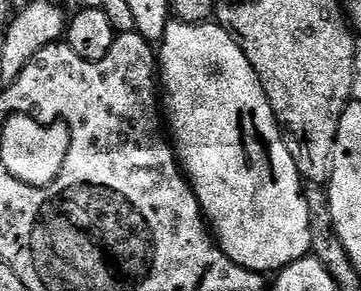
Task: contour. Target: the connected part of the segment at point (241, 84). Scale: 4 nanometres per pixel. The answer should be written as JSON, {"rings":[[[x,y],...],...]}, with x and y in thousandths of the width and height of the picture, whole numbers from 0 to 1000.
{"rings":[[[582,69],[551,82],[471,72],[452,137],[440,148],[440,296],[452,313],[452,364],[463,381],[463,460],[490,533],[490,553],[524,615],[524,639],[557,704],[557,732],[612,863],[651,907],[687,928],[715,928],[742,945],[745,928],[776,935],[789,918],[817,907],[859,869],[861,784],[856,780],[856,704],[845,684],[839,615],[817,577],[817,550],[806,522],[795,522],[789,464],[778,457],[778,430],[767,423],[762,385],[751,385],[751,357],[729,316],[729,289],[717,289],[717,261],[706,261],[706,234],[684,206],[673,165],[651,151],[651,137],[598,72]]]}

